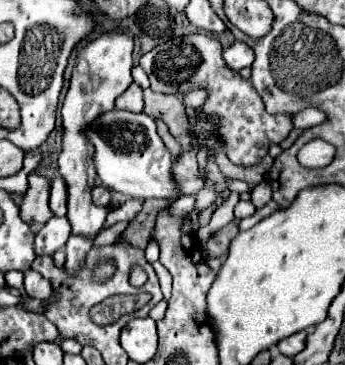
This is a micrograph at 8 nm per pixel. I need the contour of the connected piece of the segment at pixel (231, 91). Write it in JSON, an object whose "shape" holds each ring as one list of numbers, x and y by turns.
{"shape":[[189,34,185,38,163,42,145,56,141,56,139,64,147,72,151,80,151,90,155,92,181,94,195,88,205,88,209,92,209,98,203,104,203,112,215,116,215,124,221,128,219,136,225,142,227,156,239,166,253,166,261,162,261,158,267,154,269,144,283,142,293,130,289,114,273,116,265,112,261,96,251,88,251,82,243,80,225,64,223,48,215,38]]}

